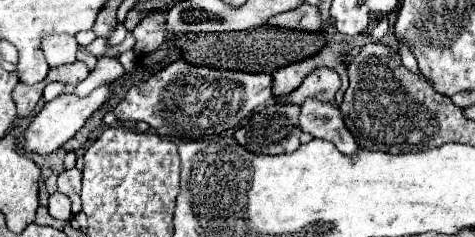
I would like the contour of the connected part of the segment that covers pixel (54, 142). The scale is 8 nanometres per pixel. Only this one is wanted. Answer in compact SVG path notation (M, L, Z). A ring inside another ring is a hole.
M106 83L106 85L96 87L86 97L78 97L74 93L64 93L64 95L58 95L56 99L52 99L52 101L44 103L42 111L32 119L30 127L24 133L24 137L26 137L24 151L34 151L34 153L40 153L40 155L46 155L46 153L52 153L58 147L62 147L66 141L70 141L84 127L86 119L110 97L110 89L112 89L112 85Z

